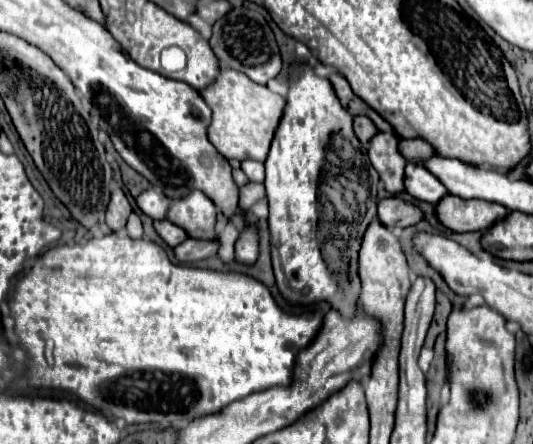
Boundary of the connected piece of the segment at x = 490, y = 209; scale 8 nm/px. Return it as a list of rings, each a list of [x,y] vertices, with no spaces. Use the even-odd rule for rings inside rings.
[[[444,196],[438,204],[440,222],[454,232],[488,230],[500,218],[508,216],[508,208],[486,200],[464,200],[458,196]]]

